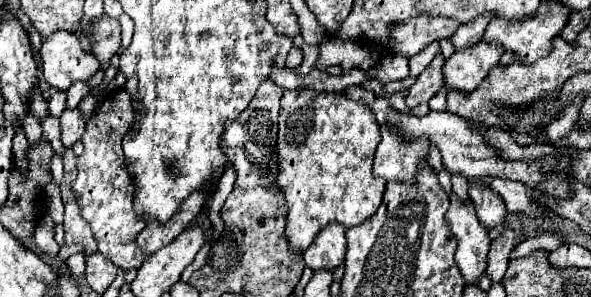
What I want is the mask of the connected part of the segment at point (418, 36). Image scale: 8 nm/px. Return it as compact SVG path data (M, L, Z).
M412 18L412 22L400 24L392 28L390 48L402 56L414 56L422 52L430 42L452 38L458 30L460 22L452 18Z

